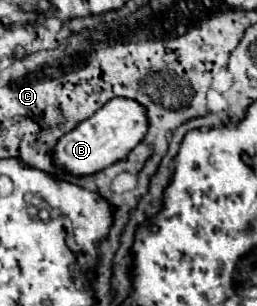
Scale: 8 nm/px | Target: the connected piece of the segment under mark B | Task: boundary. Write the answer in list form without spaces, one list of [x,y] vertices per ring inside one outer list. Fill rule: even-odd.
[[[114,98],[104,104],[94,116],[80,122],[74,130],[64,134],[52,150],[52,164],[56,168],[72,174],[72,176],[88,176],[96,174],[128,156],[128,152],[144,138],[148,128],[148,120],[144,108],[126,98]]]

